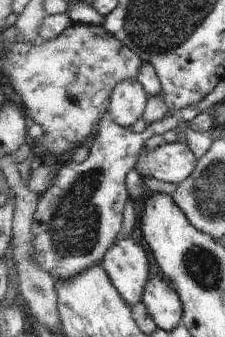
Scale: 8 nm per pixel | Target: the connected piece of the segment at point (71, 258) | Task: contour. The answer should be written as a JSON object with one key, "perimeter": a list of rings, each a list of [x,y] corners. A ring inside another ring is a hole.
{"perimeter":[[[197,104],[182,110],[168,110],[160,122],[148,125],[141,133],[116,124],[111,113],[106,112],[96,126],[97,135],[90,156],[81,163],[64,162],[51,187],[40,195],[32,225],[32,258],[56,280],[70,280],[92,266],[102,265],[104,256],[122,232],[124,206],[131,199],[126,188],[126,176],[130,170],[136,169],[140,154],[146,150],[146,140],[174,128],[180,129],[182,124],[188,124],[201,112]]]}

